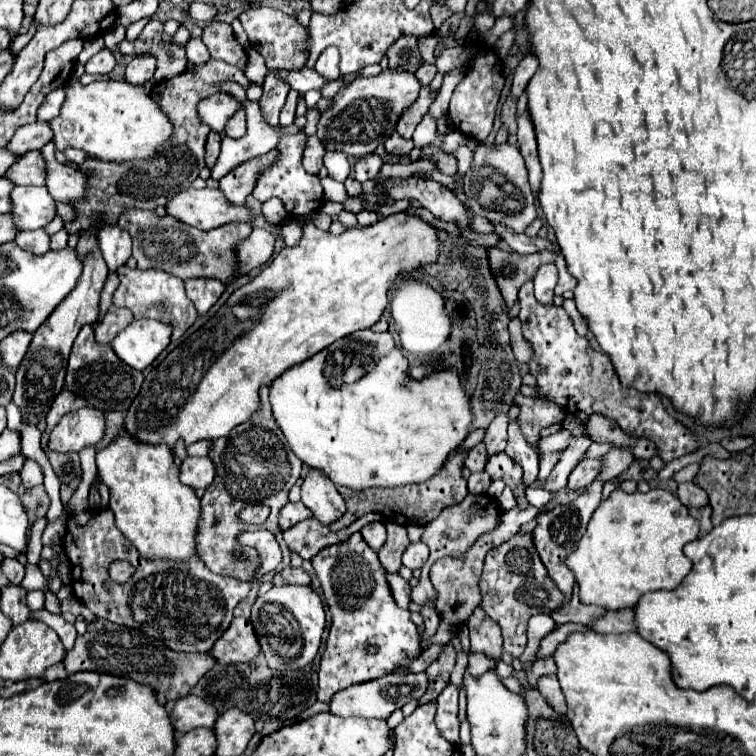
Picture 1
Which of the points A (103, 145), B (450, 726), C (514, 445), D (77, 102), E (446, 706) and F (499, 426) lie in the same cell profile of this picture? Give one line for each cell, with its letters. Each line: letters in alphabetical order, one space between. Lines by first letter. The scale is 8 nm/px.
A D
B E
C
F

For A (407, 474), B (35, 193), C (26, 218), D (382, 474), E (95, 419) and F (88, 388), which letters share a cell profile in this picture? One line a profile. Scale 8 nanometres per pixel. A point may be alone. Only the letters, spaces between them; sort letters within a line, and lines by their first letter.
A D
B C
E
F

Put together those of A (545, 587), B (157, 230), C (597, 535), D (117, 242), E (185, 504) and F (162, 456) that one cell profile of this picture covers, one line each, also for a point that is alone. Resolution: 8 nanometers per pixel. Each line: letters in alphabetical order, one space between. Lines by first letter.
A
B
C
D
E F

